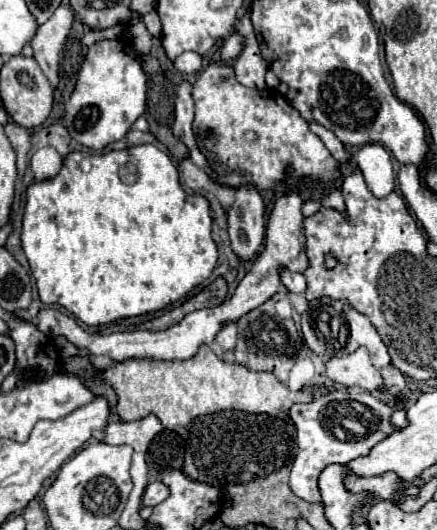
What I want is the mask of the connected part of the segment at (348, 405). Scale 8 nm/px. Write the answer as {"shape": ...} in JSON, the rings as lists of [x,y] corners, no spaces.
{"shape":[[[328,392],[308,404],[294,404],[290,408],[290,418],[296,424],[296,432],[298,432],[298,454],[296,460],[292,464],[292,474],[290,474],[290,488],[292,492],[306,500],[306,502],[320,502],[320,488],[318,488],[318,476],[322,474],[322,470],[328,464],[348,464],[364,454],[368,454],[368,450],[372,450],[372,446],[376,446],[376,442],[382,442],[384,438],[388,438],[388,434],[392,434],[392,430],[398,430],[392,422],[390,416],[394,412],[392,404],[386,404],[382,400],[378,400],[376,396],[368,394],[368,392]]]}

